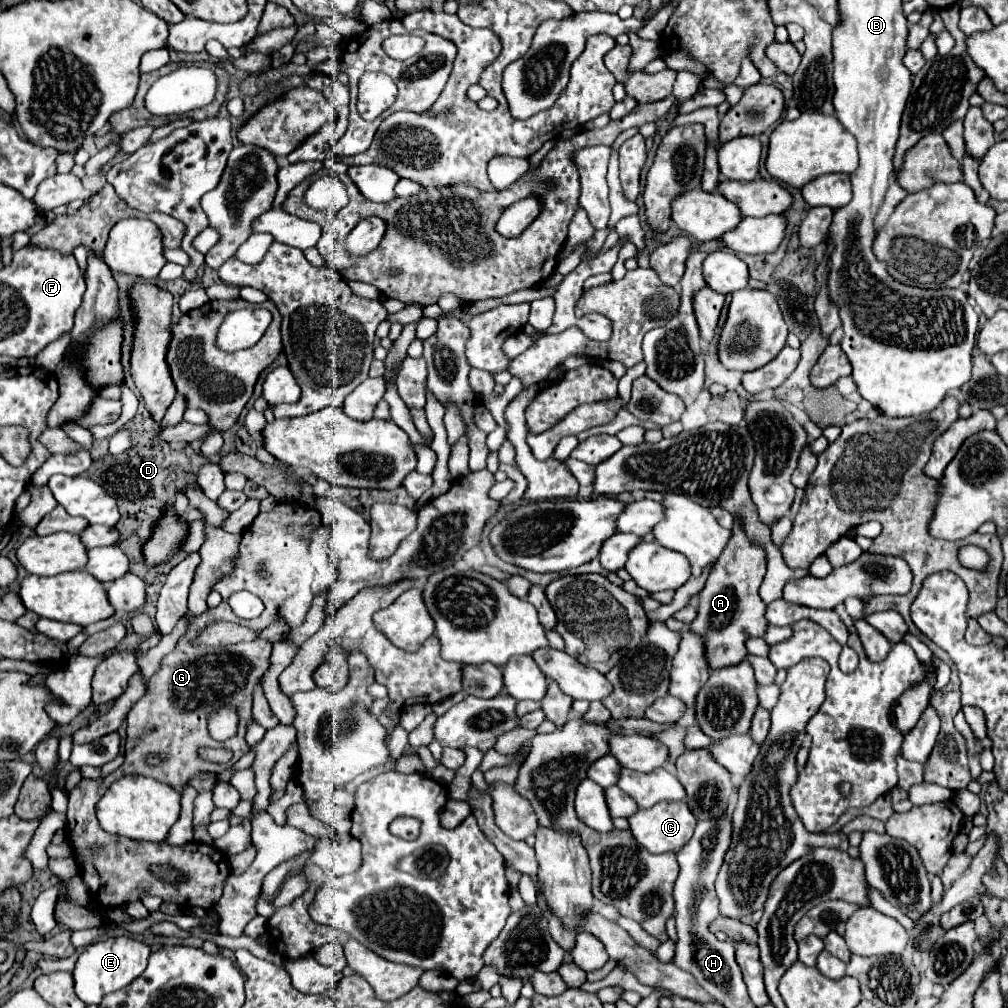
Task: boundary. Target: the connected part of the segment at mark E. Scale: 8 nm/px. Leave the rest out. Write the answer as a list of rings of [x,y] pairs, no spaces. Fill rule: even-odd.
[[[124,936],[107,938],[86,946],[72,972],[78,998],[84,1004],[100,1004],[106,994],[116,992],[128,986],[132,980],[136,980],[144,972],[148,956],[150,956],[150,948],[144,942]]]

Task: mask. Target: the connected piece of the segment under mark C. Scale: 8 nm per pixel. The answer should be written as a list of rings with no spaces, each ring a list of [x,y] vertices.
[[[658,802],[648,810],[638,810],[628,822],[636,842],[652,854],[680,850],[696,828],[696,818],[686,802]]]

